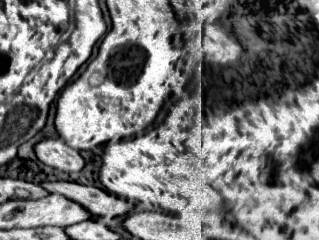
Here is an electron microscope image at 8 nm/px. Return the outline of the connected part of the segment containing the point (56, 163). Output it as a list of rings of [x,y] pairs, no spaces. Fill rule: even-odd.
[[[46,138],[34,146],[36,156],[40,162],[44,162],[50,168],[56,168],[60,172],[80,172],[84,168],[84,158],[80,152],[72,150],[64,140],[60,138]]]

